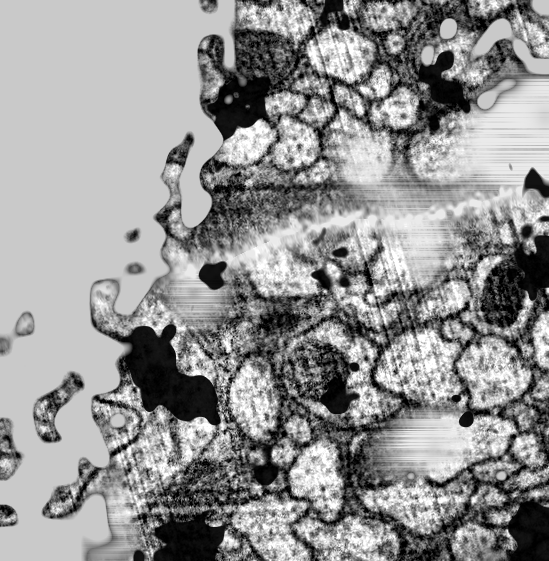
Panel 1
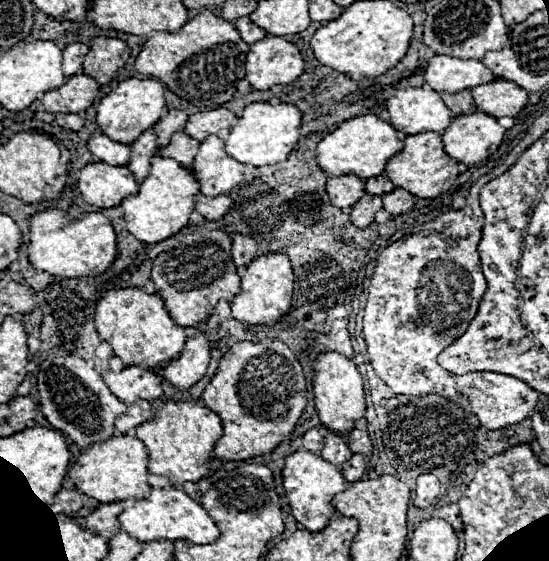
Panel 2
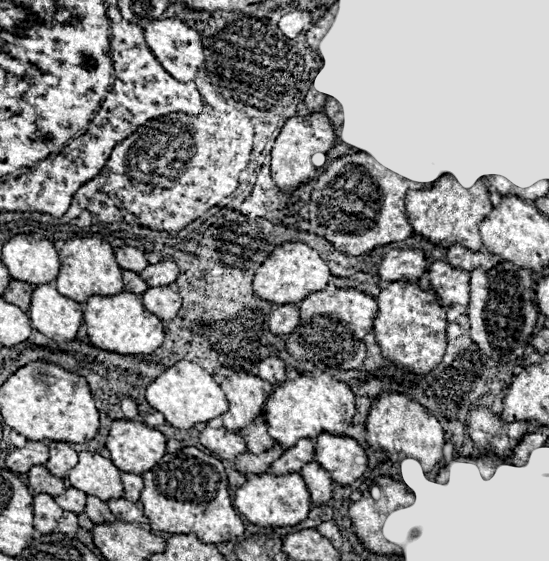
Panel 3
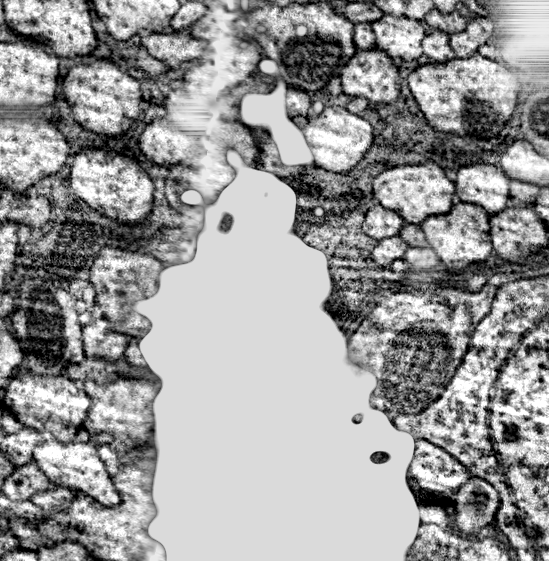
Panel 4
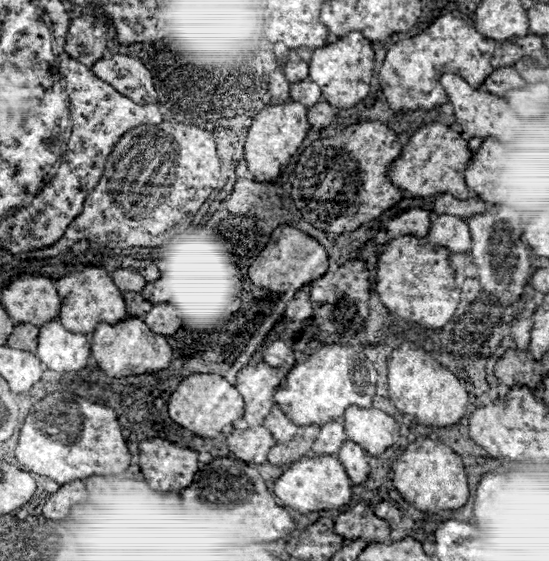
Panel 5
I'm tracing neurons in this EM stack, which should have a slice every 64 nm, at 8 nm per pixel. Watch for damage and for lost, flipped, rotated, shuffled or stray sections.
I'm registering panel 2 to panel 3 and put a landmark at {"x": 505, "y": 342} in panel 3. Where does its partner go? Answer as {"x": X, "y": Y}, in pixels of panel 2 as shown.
{"x": 58, "y": 382}

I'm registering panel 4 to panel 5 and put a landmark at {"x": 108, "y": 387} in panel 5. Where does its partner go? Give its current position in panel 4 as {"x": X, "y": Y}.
{"x": 436, "y": 153}

